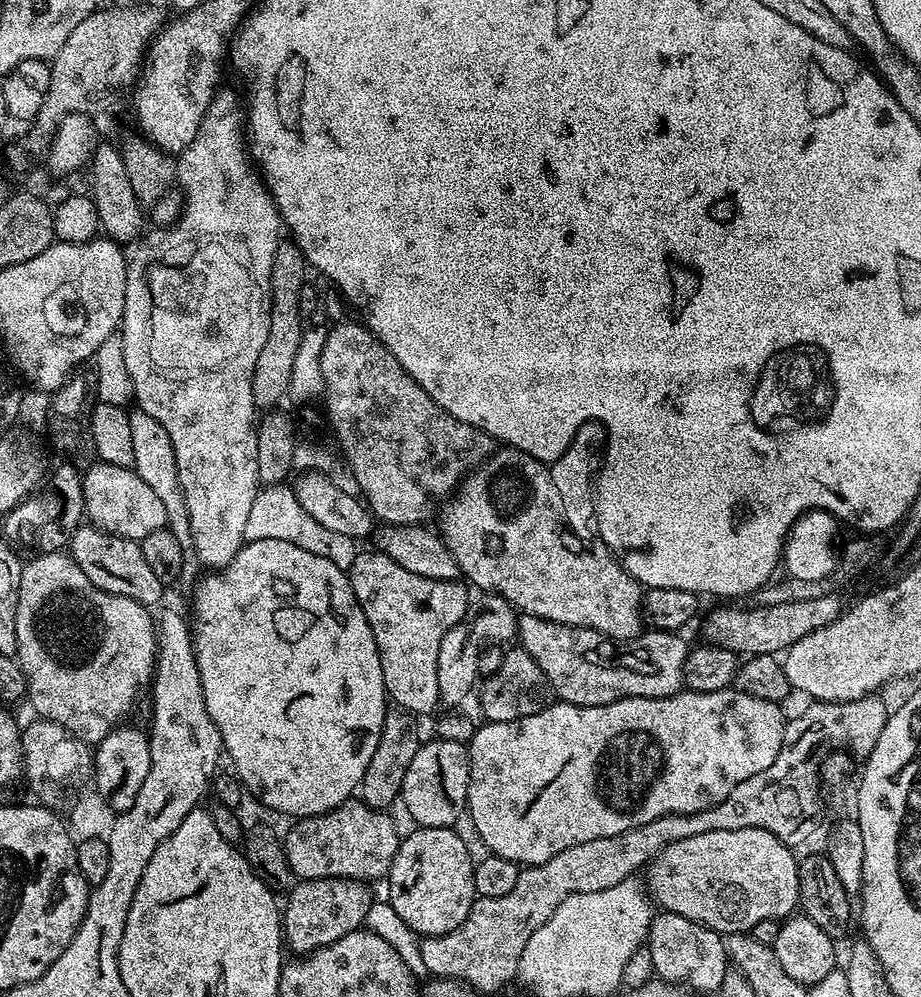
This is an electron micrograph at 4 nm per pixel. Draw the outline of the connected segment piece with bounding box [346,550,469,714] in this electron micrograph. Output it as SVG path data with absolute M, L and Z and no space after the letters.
M375 550L367 551L357 551L354 566L346 571L376 639L384 671L384 691L395 705L408 712L435 713L436 704L438 708L442 700L438 690L438 646L442 646L445 634L469 615L469 589L460 580L435 580L410 574L394 558L386 558L386 554Z

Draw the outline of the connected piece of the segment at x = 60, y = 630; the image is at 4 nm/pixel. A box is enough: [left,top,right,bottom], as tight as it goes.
[15,550,158,746]

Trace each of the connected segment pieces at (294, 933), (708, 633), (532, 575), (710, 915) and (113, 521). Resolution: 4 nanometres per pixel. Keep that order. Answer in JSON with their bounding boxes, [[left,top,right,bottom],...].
[[282,876,374,954],[704,595,842,657],[439,446,646,642],[646,828,800,932],[82,462,168,542]]

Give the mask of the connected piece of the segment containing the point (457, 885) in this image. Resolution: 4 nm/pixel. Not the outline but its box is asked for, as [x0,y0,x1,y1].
[387,827,478,937]

